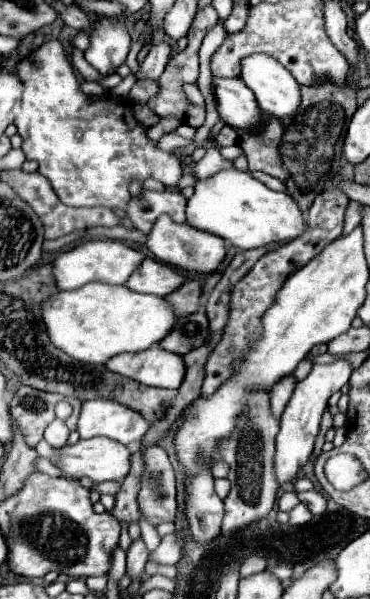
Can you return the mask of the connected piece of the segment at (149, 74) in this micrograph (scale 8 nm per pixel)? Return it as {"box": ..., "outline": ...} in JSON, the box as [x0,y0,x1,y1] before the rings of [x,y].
{"box":[134,43,170,81],"outline":[[[160,43],[160,45],[152,45],[148,57],[140,63],[140,69],[134,73],[136,81],[158,81],[158,77],[164,73],[164,67],[170,59],[170,45]]]}

